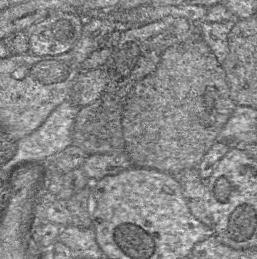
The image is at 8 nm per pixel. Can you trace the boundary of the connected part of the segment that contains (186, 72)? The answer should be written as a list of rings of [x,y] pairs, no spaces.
[[[198,30],[186,42],[168,48],[156,70],[128,94],[122,112],[125,151],[137,167],[169,174],[198,168],[235,107],[225,71]]]

